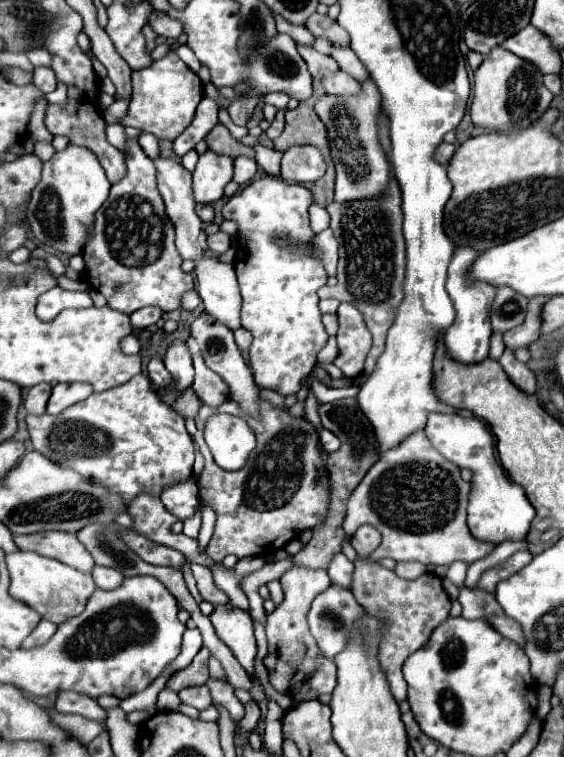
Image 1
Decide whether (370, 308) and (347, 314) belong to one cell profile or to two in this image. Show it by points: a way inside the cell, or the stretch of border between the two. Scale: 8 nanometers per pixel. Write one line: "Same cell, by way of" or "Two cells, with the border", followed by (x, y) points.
Two cells, with the border (341, 302), (354, 305), (362, 313), (364, 321), (373, 335), (373, 345), (365, 360), (364, 375)

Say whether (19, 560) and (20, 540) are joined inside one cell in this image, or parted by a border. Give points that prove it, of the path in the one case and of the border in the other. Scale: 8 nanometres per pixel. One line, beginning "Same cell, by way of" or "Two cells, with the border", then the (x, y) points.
Two cells, with the border (18, 549), (35, 551), (40, 555), (44, 555), (44, 557), (57, 559), (78, 571), (91, 573)

